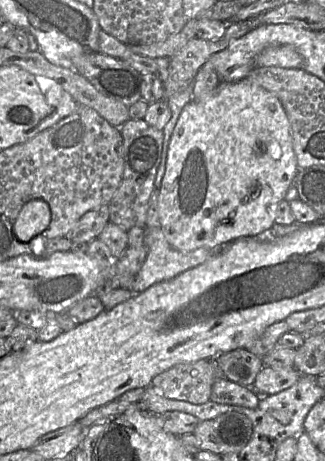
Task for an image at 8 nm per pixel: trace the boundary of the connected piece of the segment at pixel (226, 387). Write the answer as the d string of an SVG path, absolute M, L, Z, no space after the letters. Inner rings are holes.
M221 377L213 383L210 400L219 404L256 408L260 396L253 388L235 383L226 377Z

